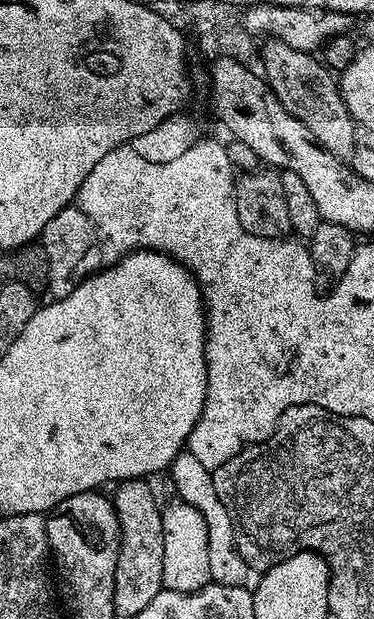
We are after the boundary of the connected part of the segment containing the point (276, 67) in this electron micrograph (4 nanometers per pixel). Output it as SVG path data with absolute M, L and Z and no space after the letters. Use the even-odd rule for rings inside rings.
M272 37L265 43L268 44L264 47L262 75L268 86L276 92L278 101L290 114L298 117L306 129L310 129L316 142L321 143L331 155L348 161L358 143L358 124L346 109L333 72L315 54L292 49L280 39Z

